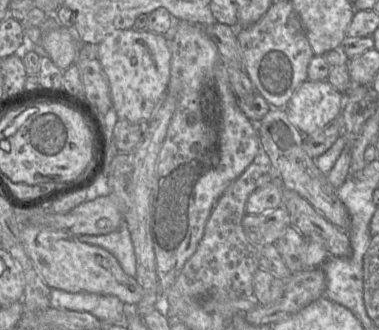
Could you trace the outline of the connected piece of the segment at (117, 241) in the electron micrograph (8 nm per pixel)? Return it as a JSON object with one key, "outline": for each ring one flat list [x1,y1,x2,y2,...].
{"outline":[[122,225,118,230,106,235,78,237,79,241,100,247,111,253,122,270,130,277,136,277,136,256,128,228]]}

